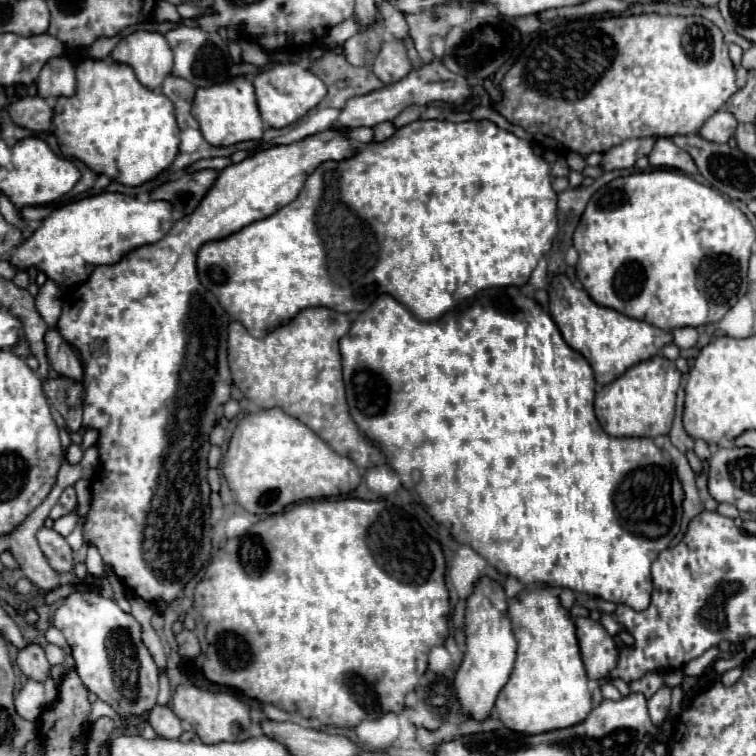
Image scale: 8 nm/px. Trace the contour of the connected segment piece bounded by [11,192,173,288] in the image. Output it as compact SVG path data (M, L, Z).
M111 192L87 196L57 208L49 218L45 218L29 240L17 248L11 264L17 268L39 266L39 270L43 270L47 278L55 280L61 288L73 288L77 280L83 284L97 266L115 264L129 248L159 242L165 236L161 232L159 216L171 214L173 206L161 200L139 202L131 196Z

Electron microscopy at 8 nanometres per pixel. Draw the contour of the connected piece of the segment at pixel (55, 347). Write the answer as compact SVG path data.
M49 328L45 334L45 344L47 344L47 356L51 360L51 366L57 370L57 374L73 378L73 380L83 380L83 366L65 338L61 338L57 328Z

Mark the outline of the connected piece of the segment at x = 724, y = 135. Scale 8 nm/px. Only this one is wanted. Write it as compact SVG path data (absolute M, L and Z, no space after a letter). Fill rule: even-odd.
M719 110L703 124L699 134L711 142L727 142L735 134L735 130L737 120L733 118L733 114L729 114L729 110Z

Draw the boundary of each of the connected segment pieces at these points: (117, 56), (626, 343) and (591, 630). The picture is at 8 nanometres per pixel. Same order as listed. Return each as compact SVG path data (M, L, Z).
M135 30L121 38L111 58L133 66L139 82L151 90L159 88L173 68L173 50L165 36L153 30Z
M557 276L551 282L549 296L551 296L549 312L555 324L559 326L565 342L587 358L599 384L613 382L613 378L619 378L625 370L629 370L629 366L635 366L637 362L657 356L663 350L663 346L673 342L671 332L663 332L647 322L629 318L613 308L595 304L589 298L589 294L585 290L575 288L567 276Z
M577 618L575 624L587 678L605 680L609 672L617 666L619 648L615 640L601 626L601 622L595 622L591 618Z

